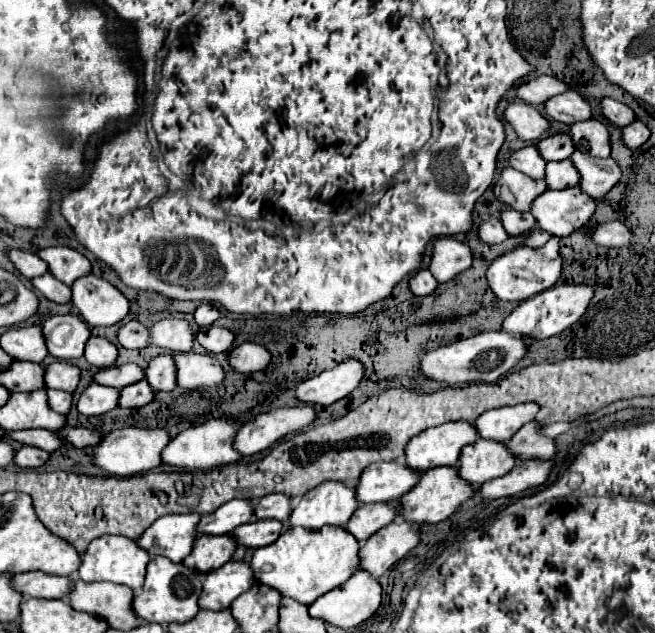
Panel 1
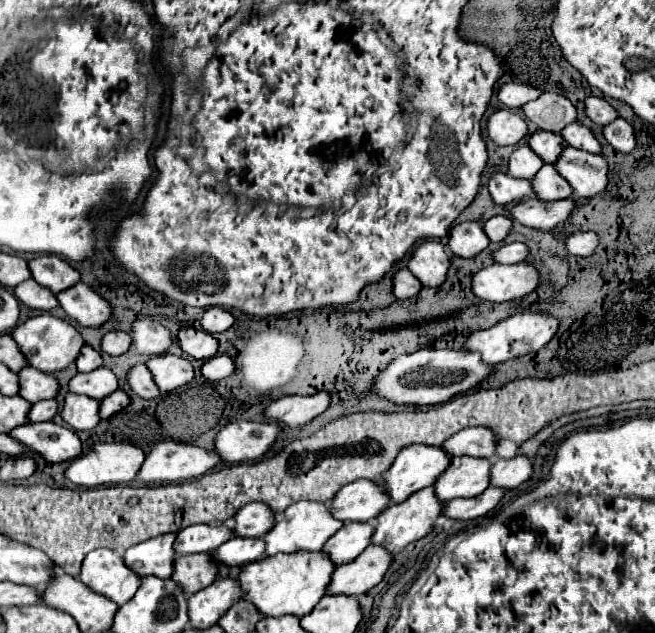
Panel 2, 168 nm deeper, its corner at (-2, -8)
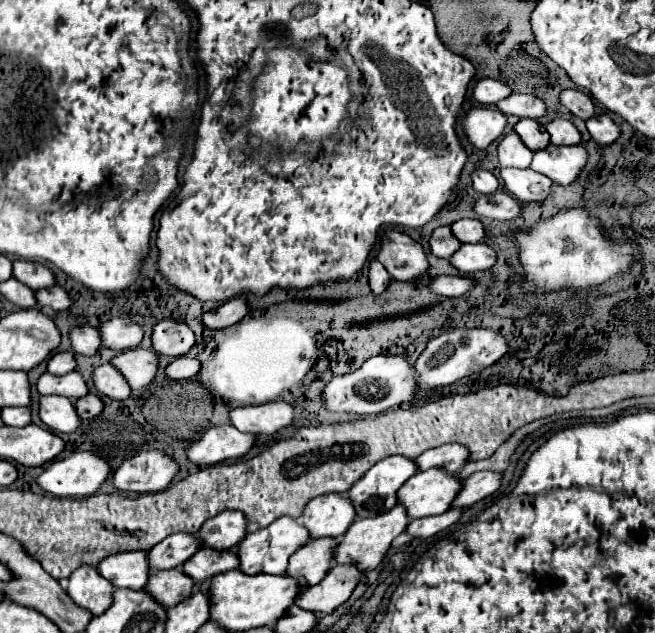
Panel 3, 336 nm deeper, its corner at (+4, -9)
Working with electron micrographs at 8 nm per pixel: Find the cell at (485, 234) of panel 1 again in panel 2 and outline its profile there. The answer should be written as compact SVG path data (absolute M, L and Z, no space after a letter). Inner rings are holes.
M462 222L454 224L448 234L448 250L454 256L460 258L470 258L486 250L490 240L486 240L482 226L478 222Z

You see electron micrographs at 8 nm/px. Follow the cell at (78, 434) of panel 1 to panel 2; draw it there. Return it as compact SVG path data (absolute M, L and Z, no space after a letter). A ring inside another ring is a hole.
M54 422L40 424L24 424L20 428L10 430L10 436L20 442L24 448L40 454L46 462L66 462L82 452L80 438Z

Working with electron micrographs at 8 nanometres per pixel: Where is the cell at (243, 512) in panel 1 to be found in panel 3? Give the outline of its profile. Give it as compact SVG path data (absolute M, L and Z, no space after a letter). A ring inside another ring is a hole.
M174 533L174 535L168 535L164 541L160 541L158 545L154 545L148 551L150 569L164 571L164 569L180 567L198 549L202 549L200 537L196 537L192 533Z

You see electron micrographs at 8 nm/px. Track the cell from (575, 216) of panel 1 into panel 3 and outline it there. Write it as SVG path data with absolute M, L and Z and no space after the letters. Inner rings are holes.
M498 191L498 193L492 193L492 195L480 197L474 211L482 217L508 221L508 219L514 219L522 211L522 205L512 195Z

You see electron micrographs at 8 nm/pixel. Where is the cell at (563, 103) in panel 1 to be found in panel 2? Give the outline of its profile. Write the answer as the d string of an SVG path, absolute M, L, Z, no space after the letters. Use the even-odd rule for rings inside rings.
M542 92L536 100L524 104L520 108L528 120L532 120L538 128L560 132L566 124L576 120L576 108L572 102L554 92Z

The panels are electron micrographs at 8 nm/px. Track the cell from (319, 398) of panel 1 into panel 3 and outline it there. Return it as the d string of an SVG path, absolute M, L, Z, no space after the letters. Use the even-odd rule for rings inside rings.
M286 401L236 407L230 411L230 421L242 433L270 435L294 421L294 407Z

